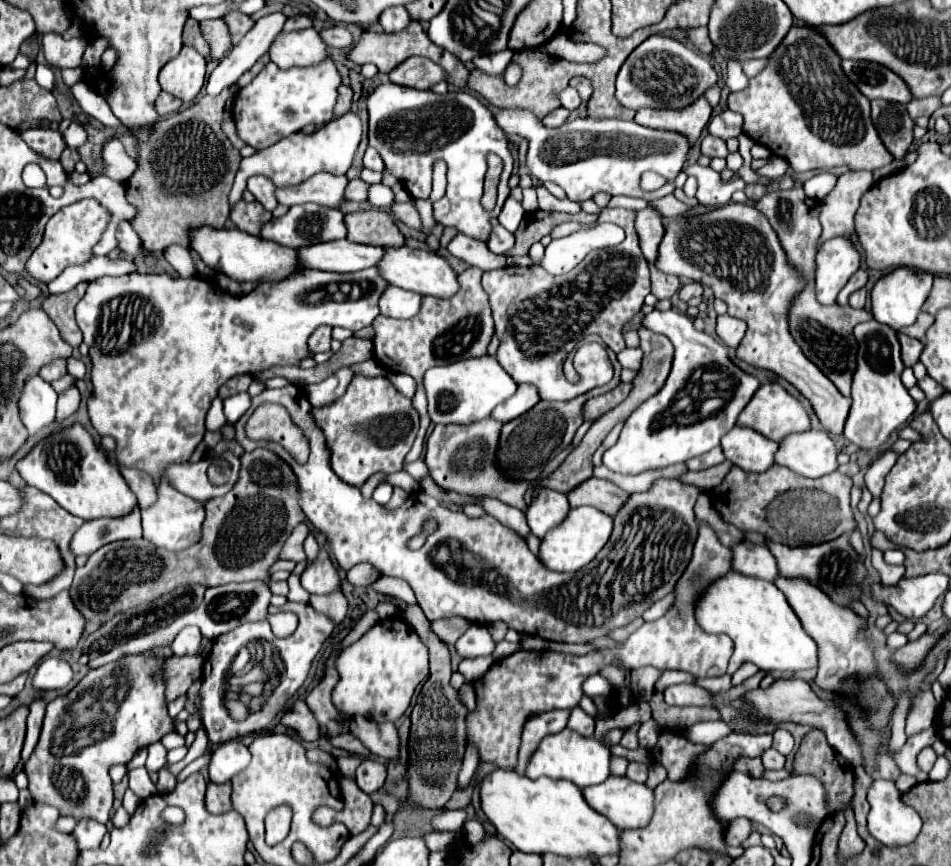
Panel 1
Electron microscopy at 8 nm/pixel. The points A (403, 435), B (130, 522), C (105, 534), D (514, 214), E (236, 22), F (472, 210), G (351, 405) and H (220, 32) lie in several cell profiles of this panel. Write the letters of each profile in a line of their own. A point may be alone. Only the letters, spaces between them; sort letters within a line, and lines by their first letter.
A G
B C
D
E
F
H

